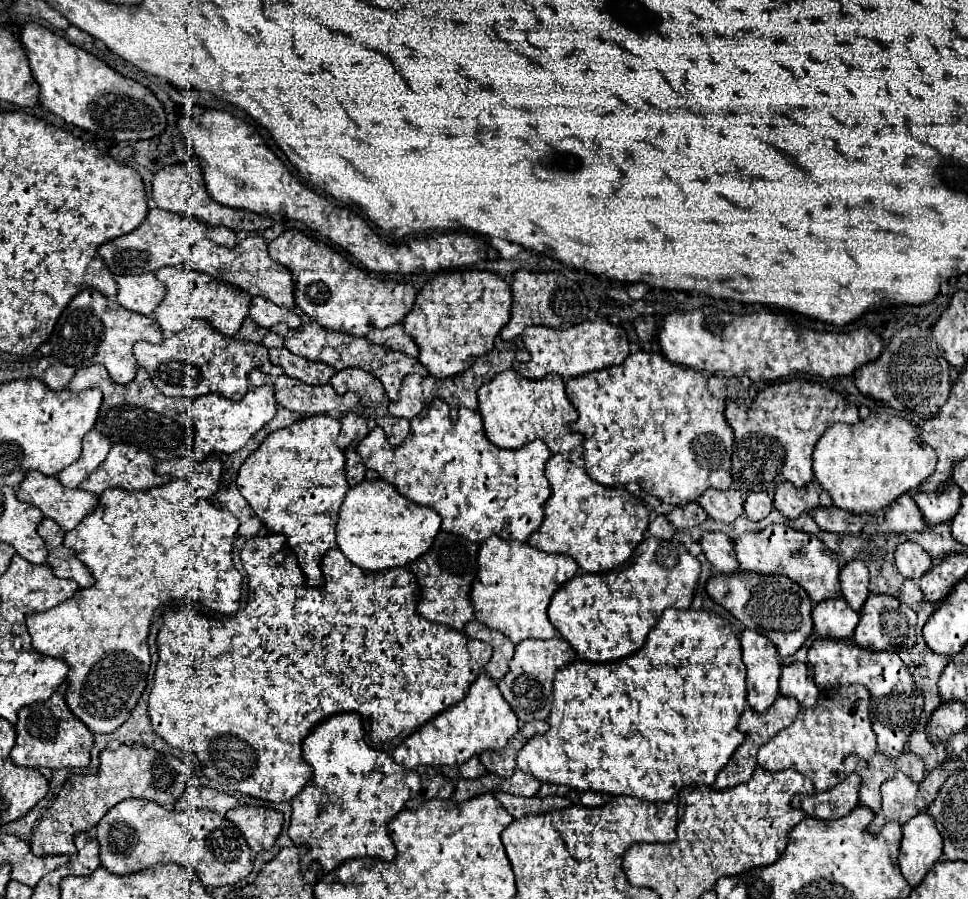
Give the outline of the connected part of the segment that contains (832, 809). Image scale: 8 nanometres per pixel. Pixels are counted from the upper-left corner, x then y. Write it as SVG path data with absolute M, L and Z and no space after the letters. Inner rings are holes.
M854 772L842 784L826 792L804 796L804 802L800 808L808 816L818 820L838 820L850 814L858 806L858 788L860 788L860 776Z

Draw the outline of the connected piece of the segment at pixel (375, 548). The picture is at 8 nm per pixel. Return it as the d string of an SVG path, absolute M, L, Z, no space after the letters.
M364 480L348 490L336 524L336 544L342 554L362 570L388 570L414 562L440 532L440 518L432 508L402 498L384 480Z

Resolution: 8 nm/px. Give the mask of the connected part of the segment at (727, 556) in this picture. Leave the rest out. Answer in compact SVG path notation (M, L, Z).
M706 532L700 540L700 546L712 566L722 574L732 574L738 570L738 560L734 554L732 542L722 532Z

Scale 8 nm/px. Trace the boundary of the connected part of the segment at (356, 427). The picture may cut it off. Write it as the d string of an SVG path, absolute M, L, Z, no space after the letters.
M348 412L340 422L342 422L342 430L340 430L340 436L338 436L336 444L342 446L342 450L346 450L350 444L360 442L370 432L366 418L362 418L354 412Z

